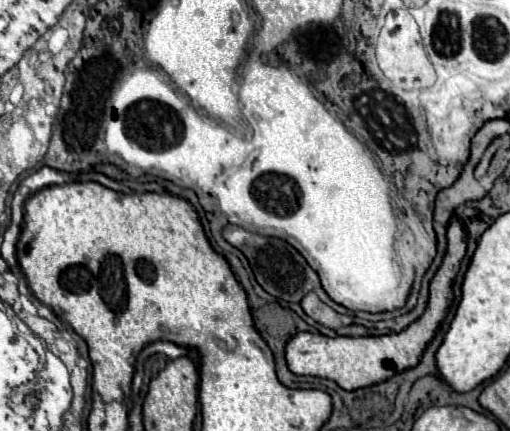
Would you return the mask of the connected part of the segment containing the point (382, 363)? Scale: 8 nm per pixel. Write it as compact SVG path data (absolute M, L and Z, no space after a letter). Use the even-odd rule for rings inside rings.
M457 218L451 220L449 232L447 232L447 254L443 258L441 268L437 270L435 278L431 280L431 296L425 314L415 320L411 326L407 326L399 334L387 334L387 336L365 336L365 338L347 338L347 336L335 336L327 338L323 334L311 334L311 332L299 332L295 334L287 346L285 346L285 360L287 366L293 374L303 374L303 376L317 376L317 378L327 378L337 382L343 390L357 390L365 388L371 384L379 384L383 380L393 378L395 374L409 370L419 364L427 344L433 340L439 324L443 322L449 304L453 302L453 288L451 282L455 274L459 272L461 260L465 256L465 234L461 230L461 224Z

